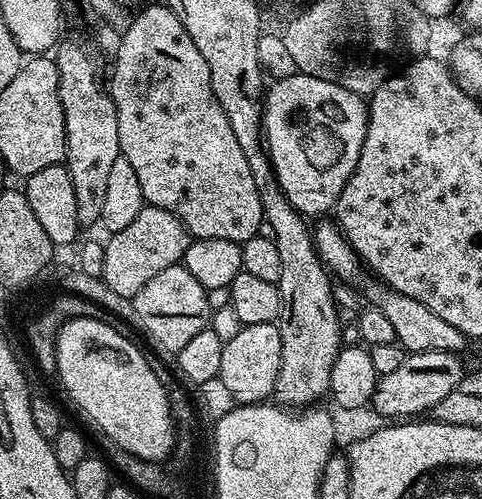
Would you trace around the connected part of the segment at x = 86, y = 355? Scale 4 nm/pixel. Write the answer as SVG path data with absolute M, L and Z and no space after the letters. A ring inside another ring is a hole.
M93 316L77 317L68 319L67 322L63 323L61 327L57 330L57 338L55 340L55 354L56 360L58 361L58 371L56 373L56 378L62 381L62 386L66 389L66 394L95 422L96 425L102 429L101 437L103 439L110 439L124 449L126 452L131 453L132 456L136 456L140 460L152 461L152 462L164 462L170 454L173 452L174 448L174 415L171 414L169 396L167 394L167 386L160 382L158 376L152 368L149 367L148 360L144 353L143 348L137 346L134 342L129 342L120 331L114 326L109 326L106 322L101 322L98 318L92 318Z

